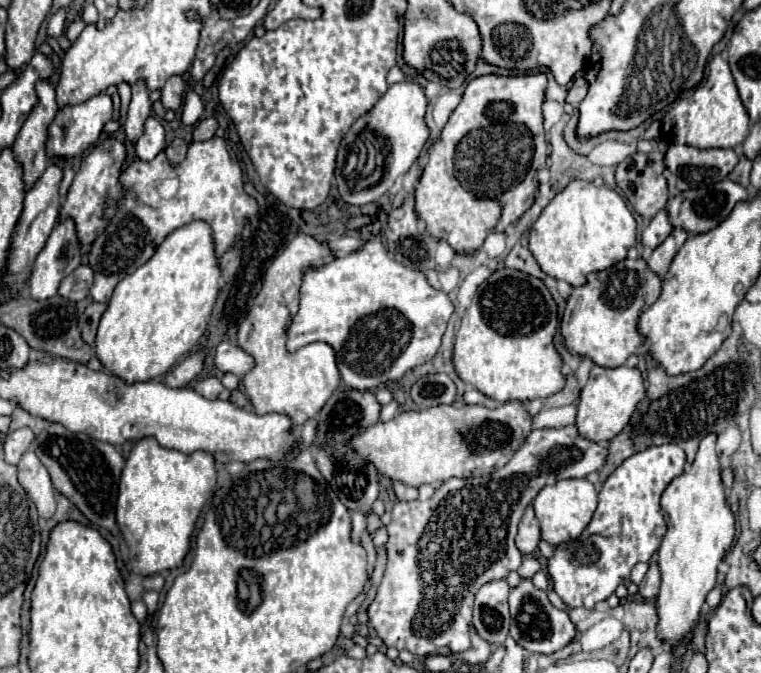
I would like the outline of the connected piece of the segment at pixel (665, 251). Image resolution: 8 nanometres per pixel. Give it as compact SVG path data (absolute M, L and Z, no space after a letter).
M674 228L674 232L658 248L654 248L652 256L646 260L646 264L650 266L650 270L654 270L654 274L658 274L662 278L668 272L672 258L680 250L680 246L686 242L686 238L688 238L688 234L684 230Z

